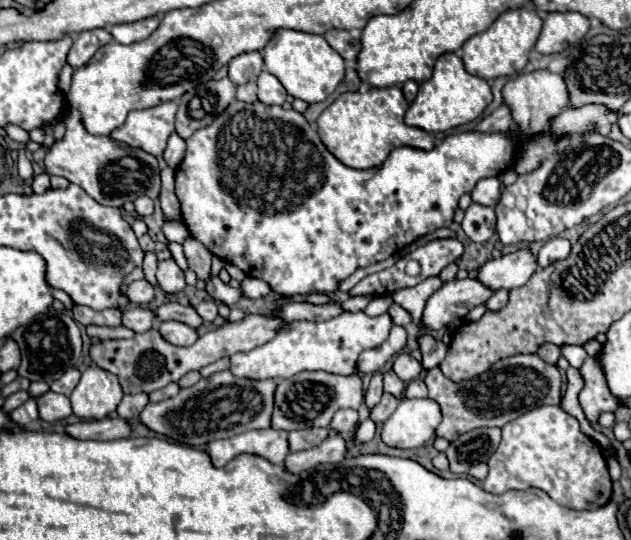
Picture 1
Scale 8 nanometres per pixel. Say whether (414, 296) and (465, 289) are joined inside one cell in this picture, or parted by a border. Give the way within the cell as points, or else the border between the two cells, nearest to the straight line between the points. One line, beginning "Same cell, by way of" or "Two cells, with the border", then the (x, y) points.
Two cells, with the border (420, 328), (420, 320), (422, 319), (428, 298), (443, 283)

